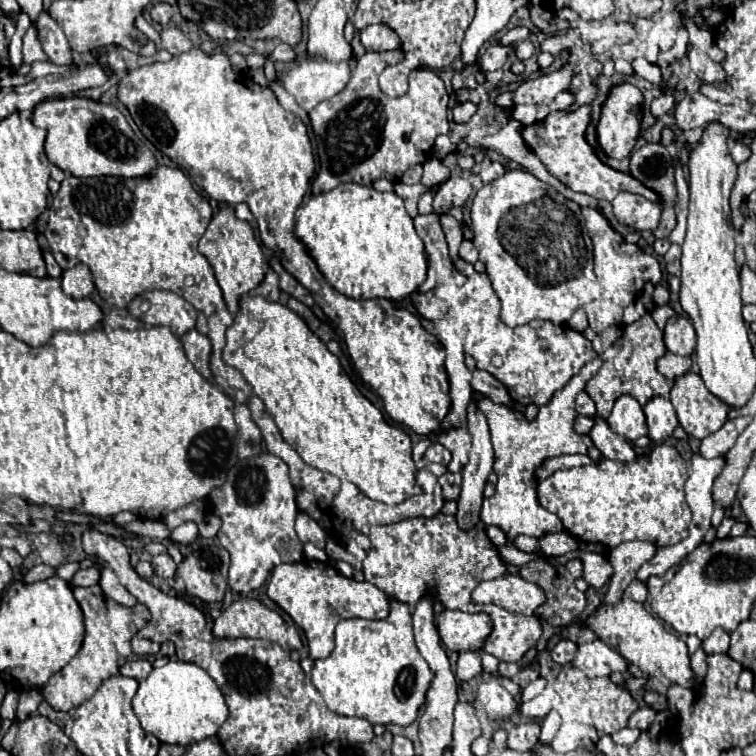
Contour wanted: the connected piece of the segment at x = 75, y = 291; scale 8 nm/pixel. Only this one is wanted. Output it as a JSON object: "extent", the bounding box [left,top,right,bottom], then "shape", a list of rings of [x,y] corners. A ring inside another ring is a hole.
{"extent":[62,264,94,298],"shape":[[[76,264],[74,268],[64,270],[62,272],[62,290],[70,298],[90,296],[94,290],[94,282],[92,282],[92,274],[90,274],[88,266]]]}

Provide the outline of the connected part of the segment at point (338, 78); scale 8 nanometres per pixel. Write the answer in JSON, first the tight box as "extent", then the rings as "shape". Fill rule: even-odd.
{"extent":[284,58,350,112],"shape":[[[308,58],[284,74],[284,88],[306,112],[310,112],[320,102],[338,94],[350,80],[350,72],[348,62]]]}

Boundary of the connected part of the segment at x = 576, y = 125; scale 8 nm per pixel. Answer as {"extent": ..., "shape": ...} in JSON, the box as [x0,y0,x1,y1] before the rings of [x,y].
{"extent":[522,106,662,206],"shape":[[[580,106],[572,112],[552,112],[544,120],[524,126],[522,138],[536,152],[536,156],[544,162],[548,172],[552,176],[556,176],[562,184],[572,188],[574,192],[584,192],[596,200],[608,200],[608,202],[612,202],[616,198],[616,194],[620,194],[620,192],[632,192],[632,194],[644,196],[652,204],[662,206],[658,192],[644,186],[632,174],[614,170],[598,158],[598,154],[586,140],[586,128],[588,128],[590,120],[592,120],[592,106]]]}

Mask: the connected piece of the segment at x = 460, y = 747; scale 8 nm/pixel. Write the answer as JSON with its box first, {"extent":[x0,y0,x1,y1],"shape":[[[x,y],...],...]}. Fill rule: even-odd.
{"extent":[452,702,481,755],"shape":[[[460,702],[454,710],[452,755],[473,755],[471,745],[481,735],[478,722],[474,720],[474,708],[468,702]]]}

